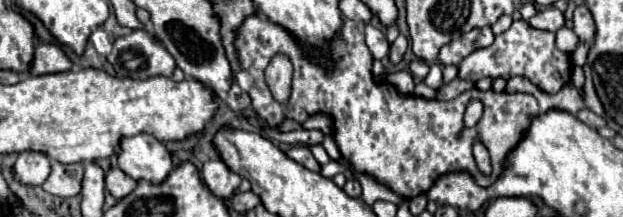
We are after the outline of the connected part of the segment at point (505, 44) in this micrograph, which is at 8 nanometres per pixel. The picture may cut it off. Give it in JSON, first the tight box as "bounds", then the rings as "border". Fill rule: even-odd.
{"bounds":[458,20,570,94],"border":[[[514,20],[506,32],[496,36],[492,46],[472,52],[458,66],[460,80],[472,80],[472,82],[478,82],[482,78],[510,80],[512,76],[524,76],[540,90],[556,94],[562,90],[562,86],[570,82],[570,56],[554,46],[554,32],[532,28],[526,20]]]}

